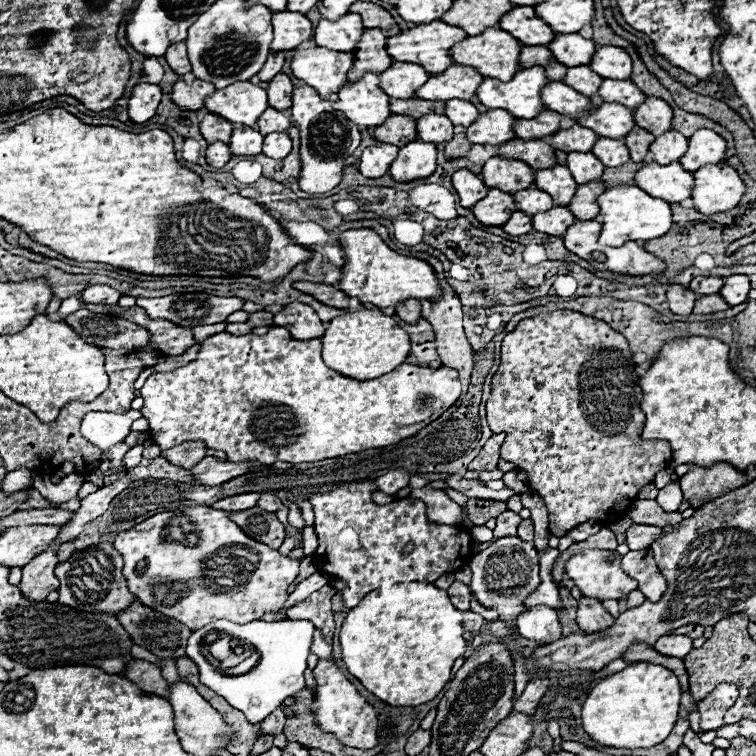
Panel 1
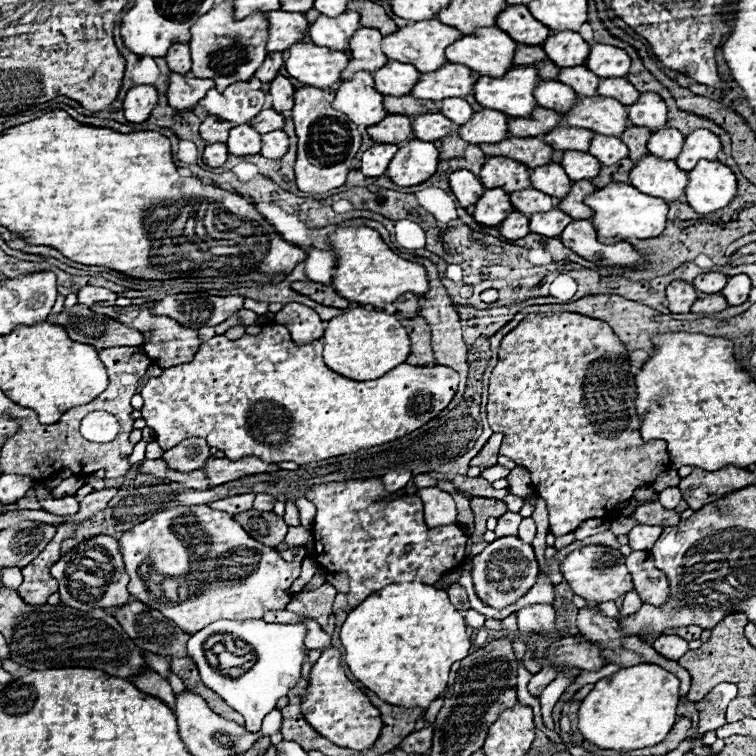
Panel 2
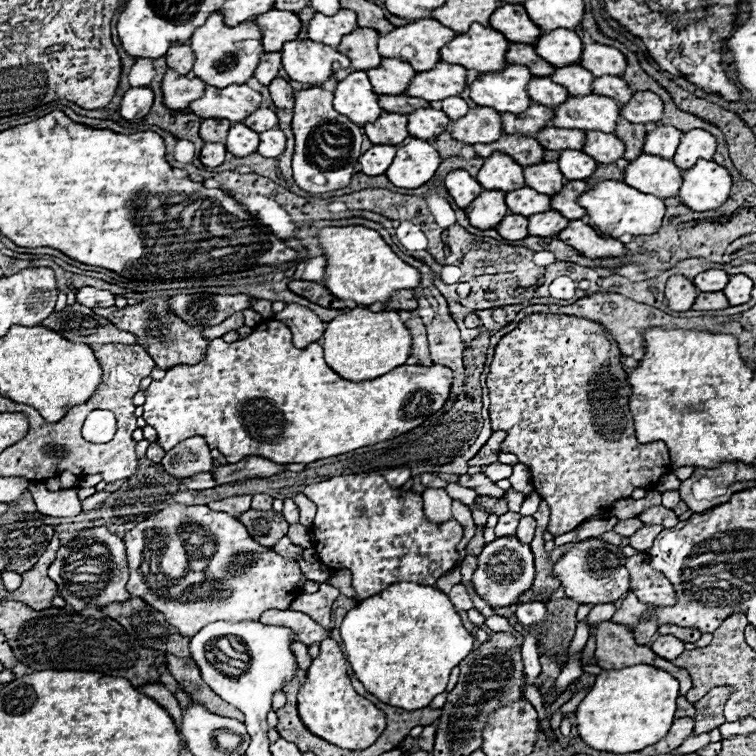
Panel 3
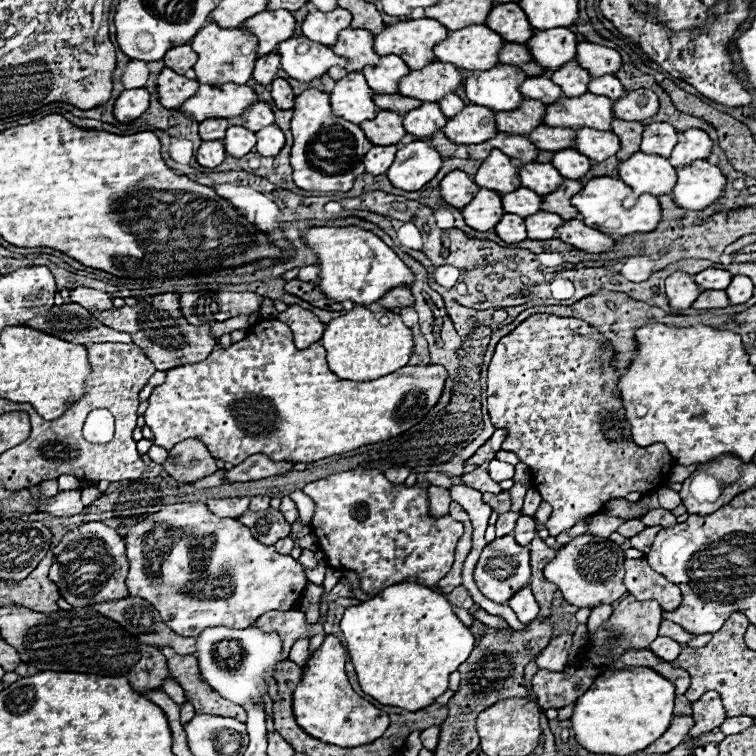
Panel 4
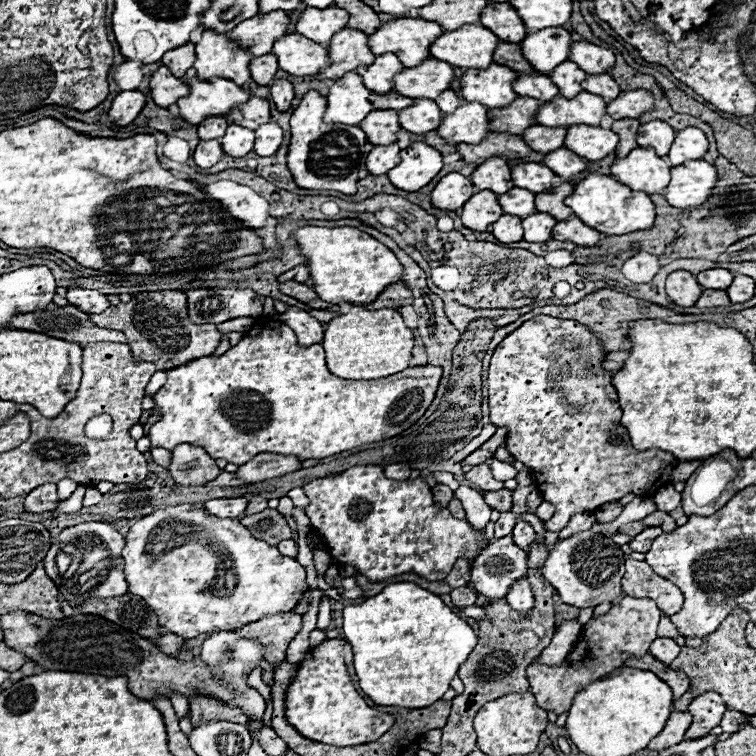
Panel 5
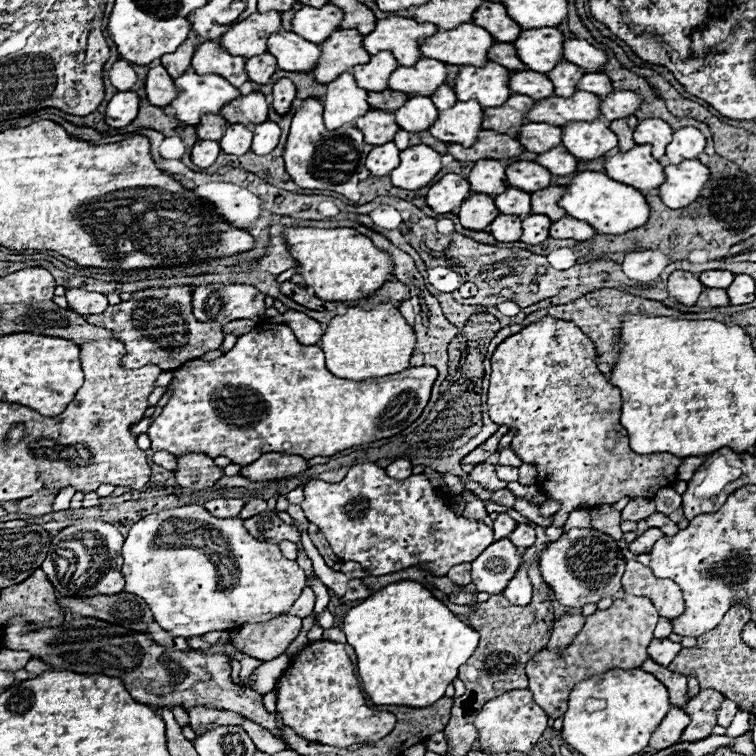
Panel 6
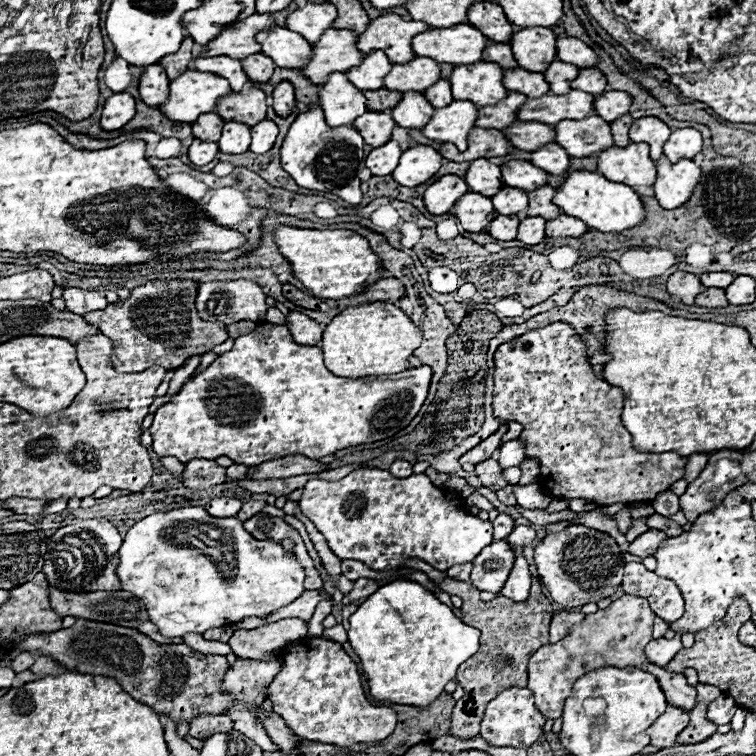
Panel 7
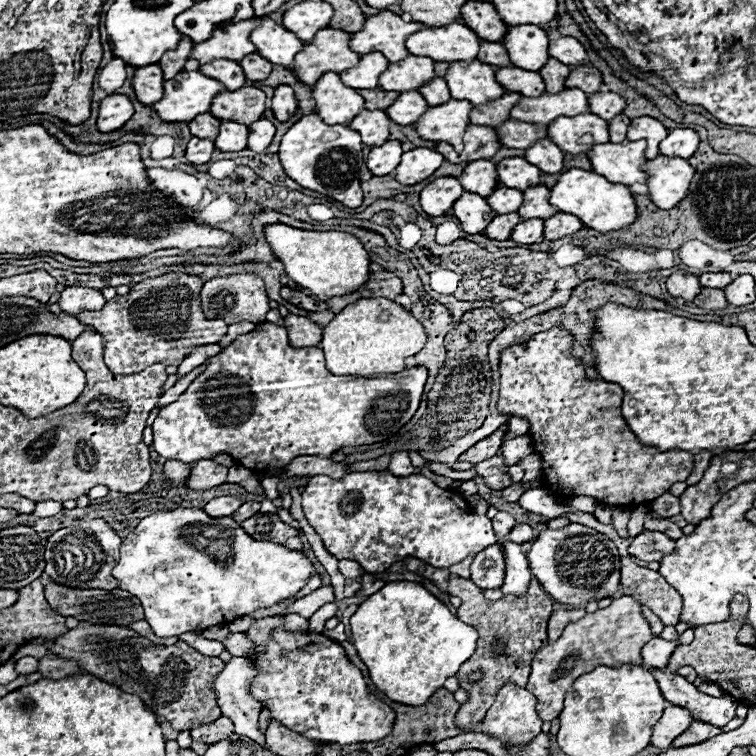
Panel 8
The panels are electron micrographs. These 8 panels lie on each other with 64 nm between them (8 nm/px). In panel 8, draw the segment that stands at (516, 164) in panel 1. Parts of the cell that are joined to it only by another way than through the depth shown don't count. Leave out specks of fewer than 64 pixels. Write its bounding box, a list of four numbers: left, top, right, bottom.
[460,160,498,198]

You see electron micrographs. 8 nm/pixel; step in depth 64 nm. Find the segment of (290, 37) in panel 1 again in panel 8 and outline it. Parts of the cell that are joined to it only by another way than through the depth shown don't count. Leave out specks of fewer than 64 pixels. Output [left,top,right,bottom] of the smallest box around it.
[188,18,258,66]

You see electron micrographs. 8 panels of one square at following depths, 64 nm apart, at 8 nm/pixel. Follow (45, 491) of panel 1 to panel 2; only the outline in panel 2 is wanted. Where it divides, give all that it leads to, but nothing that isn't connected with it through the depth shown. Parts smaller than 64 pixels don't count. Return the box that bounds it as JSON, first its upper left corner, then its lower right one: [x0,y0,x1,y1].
[50,476,84,496]

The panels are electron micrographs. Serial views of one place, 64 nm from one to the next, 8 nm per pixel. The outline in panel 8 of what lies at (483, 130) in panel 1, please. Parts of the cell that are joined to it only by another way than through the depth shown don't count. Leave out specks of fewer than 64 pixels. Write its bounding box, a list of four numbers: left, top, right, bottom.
[414,100,472,150]

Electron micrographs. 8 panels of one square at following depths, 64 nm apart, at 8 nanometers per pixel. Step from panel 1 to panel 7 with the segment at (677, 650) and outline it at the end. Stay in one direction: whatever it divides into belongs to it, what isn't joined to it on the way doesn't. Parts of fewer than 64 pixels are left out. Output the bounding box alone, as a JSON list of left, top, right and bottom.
[644,633,682,666]

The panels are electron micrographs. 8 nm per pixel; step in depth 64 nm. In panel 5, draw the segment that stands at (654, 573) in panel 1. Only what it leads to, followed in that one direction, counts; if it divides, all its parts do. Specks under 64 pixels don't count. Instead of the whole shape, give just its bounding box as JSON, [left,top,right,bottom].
[622,560,682,616]

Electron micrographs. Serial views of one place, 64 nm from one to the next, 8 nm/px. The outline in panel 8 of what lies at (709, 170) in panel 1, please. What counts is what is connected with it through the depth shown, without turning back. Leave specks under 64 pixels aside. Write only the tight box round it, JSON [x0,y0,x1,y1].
[642,156,696,210]

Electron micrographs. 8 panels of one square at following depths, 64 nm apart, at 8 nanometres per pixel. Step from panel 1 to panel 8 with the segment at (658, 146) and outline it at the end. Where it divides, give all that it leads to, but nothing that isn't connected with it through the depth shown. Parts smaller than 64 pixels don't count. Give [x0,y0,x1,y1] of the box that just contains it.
[628,116,668,160]

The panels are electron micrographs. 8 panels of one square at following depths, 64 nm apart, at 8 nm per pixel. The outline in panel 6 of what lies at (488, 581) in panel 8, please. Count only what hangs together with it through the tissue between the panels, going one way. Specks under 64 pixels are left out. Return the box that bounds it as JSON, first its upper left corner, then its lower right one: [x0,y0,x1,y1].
[472,538,522,594]

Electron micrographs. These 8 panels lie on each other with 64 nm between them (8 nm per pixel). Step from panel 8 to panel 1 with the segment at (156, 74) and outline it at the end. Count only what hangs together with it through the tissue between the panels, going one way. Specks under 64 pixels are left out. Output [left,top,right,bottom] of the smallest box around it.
[172,80,216,110]

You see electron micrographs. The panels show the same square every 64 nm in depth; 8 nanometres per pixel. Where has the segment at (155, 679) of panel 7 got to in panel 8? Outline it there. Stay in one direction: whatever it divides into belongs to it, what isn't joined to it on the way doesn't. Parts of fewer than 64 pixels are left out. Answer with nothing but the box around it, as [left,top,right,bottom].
[50,622,224,732]

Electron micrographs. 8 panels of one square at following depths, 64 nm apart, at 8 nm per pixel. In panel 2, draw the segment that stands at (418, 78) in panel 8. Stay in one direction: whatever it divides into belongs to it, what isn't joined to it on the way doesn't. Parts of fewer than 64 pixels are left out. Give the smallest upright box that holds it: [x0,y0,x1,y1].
[410,64,474,100]

